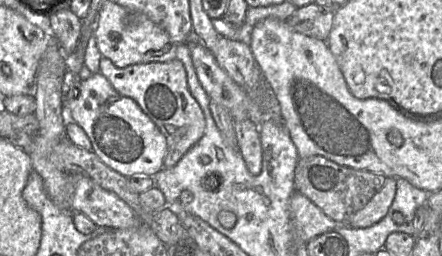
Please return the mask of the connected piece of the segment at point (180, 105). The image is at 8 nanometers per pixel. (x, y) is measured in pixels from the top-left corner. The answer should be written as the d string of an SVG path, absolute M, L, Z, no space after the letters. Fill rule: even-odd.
M101 57L99 69L112 87L120 95L133 99L164 134L167 140L165 167L176 165L204 135L204 113L188 88L186 70L179 59L118 68L108 58Z

